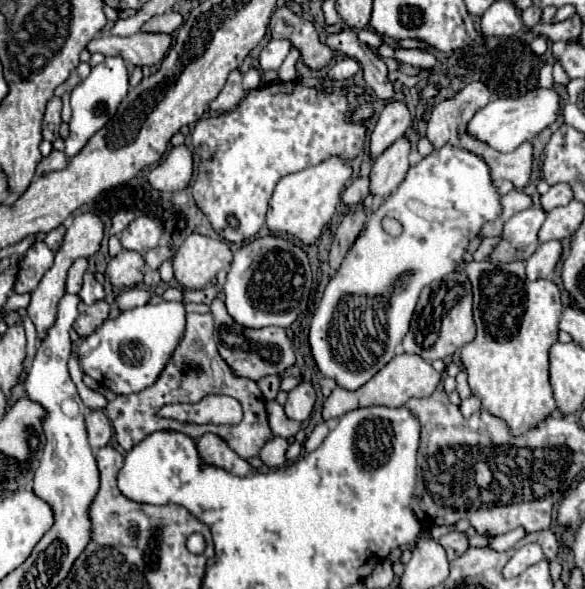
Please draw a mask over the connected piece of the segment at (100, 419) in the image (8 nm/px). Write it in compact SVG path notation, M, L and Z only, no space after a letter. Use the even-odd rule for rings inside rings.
M91 410L87 412L85 418L87 424L87 434L89 434L89 444L91 448L103 448L111 440L111 422L101 410Z

